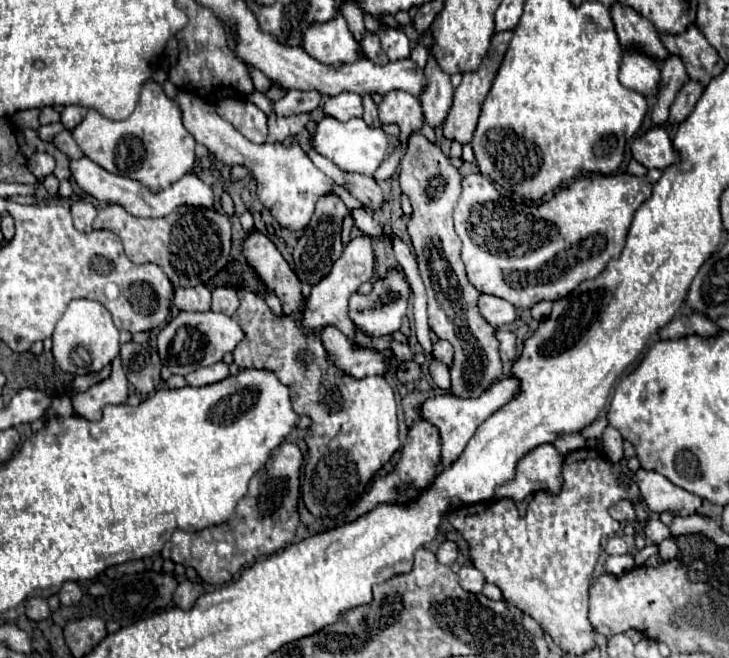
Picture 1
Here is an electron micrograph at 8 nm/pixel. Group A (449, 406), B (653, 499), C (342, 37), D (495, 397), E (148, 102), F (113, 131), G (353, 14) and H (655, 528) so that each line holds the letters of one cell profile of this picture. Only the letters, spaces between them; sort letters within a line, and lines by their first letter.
A D
B
C
E F
G
H

